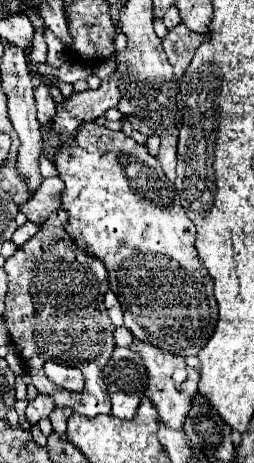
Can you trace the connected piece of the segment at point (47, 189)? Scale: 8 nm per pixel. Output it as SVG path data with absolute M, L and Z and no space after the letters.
M59 177L44 178L33 198L21 206L21 212L27 216L29 222L37 226L45 224L49 214L61 206L59 204L61 190L63 190L63 182L59 182Z

